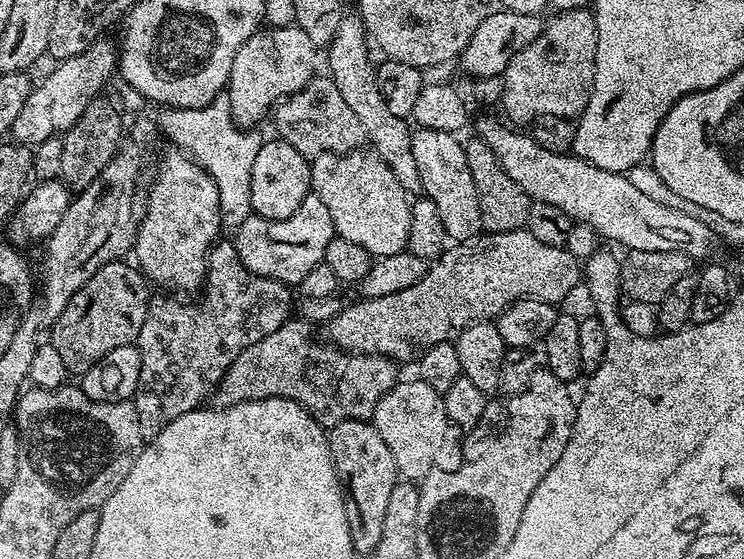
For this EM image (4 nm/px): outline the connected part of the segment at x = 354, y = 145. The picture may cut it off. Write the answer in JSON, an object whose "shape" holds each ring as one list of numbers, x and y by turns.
{"shape":[[313,75,311,82,302,90,298,90,292,96,286,96,274,109,276,116,275,135,279,139,290,142,294,150,298,150,302,155,309,158,321,156,323,152,355,152,365,143,366,137,362,130,362,122,358,122,358,114,350,110,350,105,342,98,342,93,338,91,338,86,327,75]]}

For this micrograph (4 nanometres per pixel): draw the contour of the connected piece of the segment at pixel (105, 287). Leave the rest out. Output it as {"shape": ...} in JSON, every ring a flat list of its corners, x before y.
{"shape":[[115,260,102,266,82,290,72,295,66,310,62,310,58,322,50,329,50,343,58,350,62,362,66,362,69,373,82,374,90,370,98,358,106,358,110,350,135,344,139,338,148,313,150,284,139,267,129,264]]}

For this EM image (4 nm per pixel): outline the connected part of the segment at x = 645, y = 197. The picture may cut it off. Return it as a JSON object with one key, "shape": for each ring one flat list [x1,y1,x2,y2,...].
{"shape":[[496,120,478,121,479,139,488,143,490,150,494,150,502,162,506,174,510,174,510,178,514,178,514,182,518,182,518,186,522,186,533,200,558,206,558,210,565,212,573,222,590,226,597,237,604,239,605,236,621,244,624,250,678,250,699,262,711,257,708,255,712,247,718,244,716,233,698,218,686,214,683,207,671,208,655,200,631,180,631,175,602,170,575,154,554,154,538,146,531,134,524,133,523,136,520,133,523,131,504,124]]}

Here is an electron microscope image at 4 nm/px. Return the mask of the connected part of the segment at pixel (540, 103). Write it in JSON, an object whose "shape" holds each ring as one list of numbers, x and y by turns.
{"shape":[[579,8,553,17,526,50,510,58,510,66,504,71,498,99,504,103,504,112,513,125,531,125,546,116,579,117,592,93,596,58,595,15,588,8]]}

